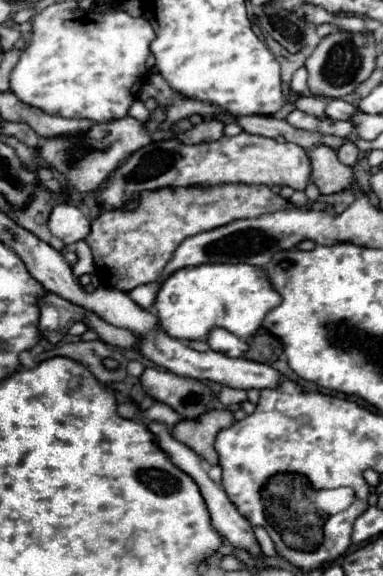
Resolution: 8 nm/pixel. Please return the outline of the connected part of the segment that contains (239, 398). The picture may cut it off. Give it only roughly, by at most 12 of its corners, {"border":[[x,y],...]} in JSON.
{"border":[[222,385],[220,403],[224,407],[246,401],[244,389]]}

